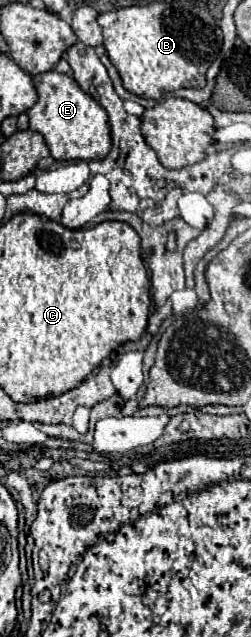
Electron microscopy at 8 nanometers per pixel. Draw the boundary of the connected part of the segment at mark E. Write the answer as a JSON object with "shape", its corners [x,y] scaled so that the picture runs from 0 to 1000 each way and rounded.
{"shape":[[[183,111],[127,118],[127,127],[151,143],[151,159],[104,174],[120,184],[120,203],[175,212],[207,246],[231,253],[414,250],[438,237],[438,196],[422,174],[263,115]]]}

